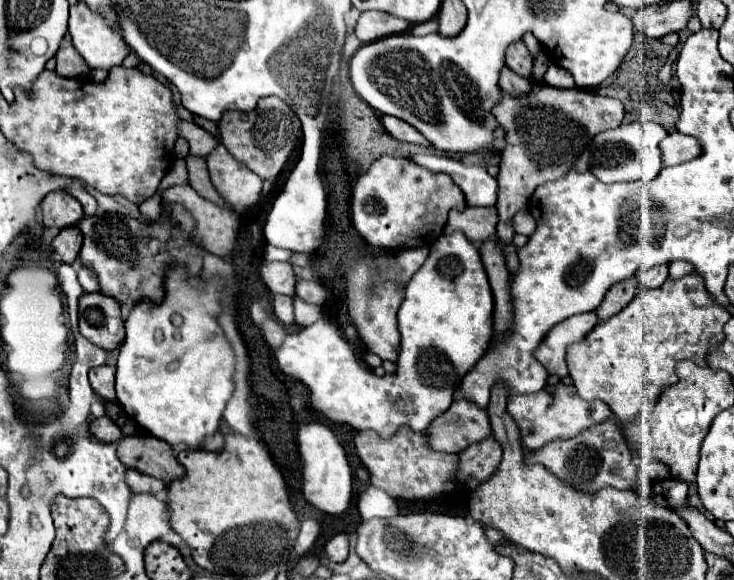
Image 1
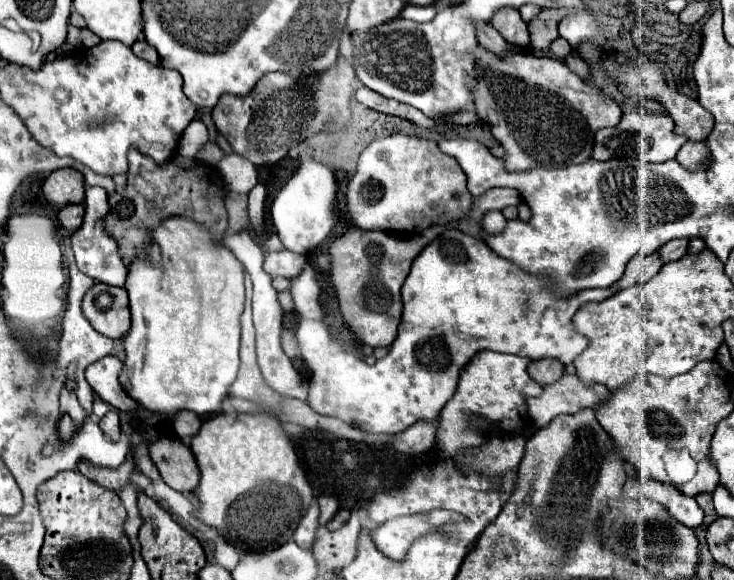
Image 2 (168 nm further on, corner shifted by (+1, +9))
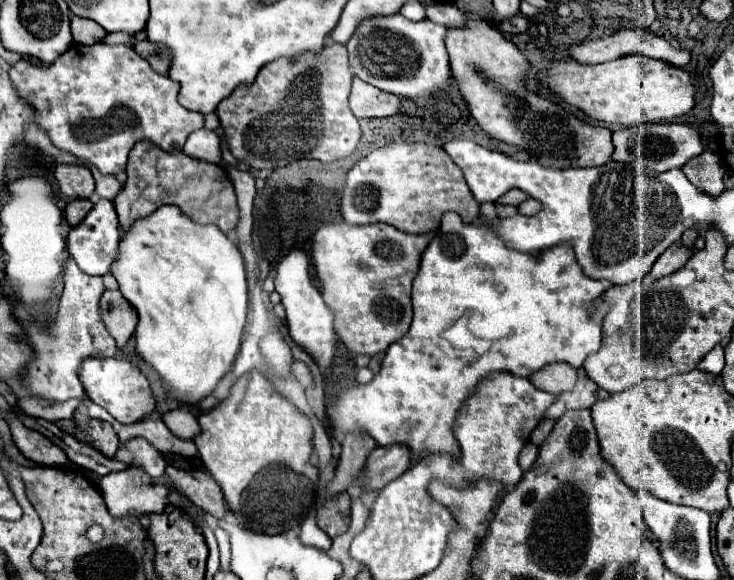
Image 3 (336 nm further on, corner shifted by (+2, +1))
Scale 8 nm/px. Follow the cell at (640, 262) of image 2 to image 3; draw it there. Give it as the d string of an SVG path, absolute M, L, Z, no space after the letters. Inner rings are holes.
M681 242L669 246L653 264L653 268L649 270L647 276L651 276L653 280L659 280L663 276L669 276L673 272L677 272L679 268L685 266L685 262L689 260L689 250L685 246L681 246Z

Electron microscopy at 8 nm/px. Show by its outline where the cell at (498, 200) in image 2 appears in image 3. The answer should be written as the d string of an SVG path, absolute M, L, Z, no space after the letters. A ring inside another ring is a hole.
M509 190L507 194L503 194L495 204L505 204L505 206L519 206L523 200L527 200L529 196L525 196L521 190Z

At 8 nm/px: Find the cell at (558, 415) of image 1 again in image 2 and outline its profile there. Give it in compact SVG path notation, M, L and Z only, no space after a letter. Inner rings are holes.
M564 374L558 382L544 386L542 396L526 400L528 414L538 428L544 428L560 414L576 414L582 408L596 408L608 394L610 390L602 384L586 386L576 374Z

